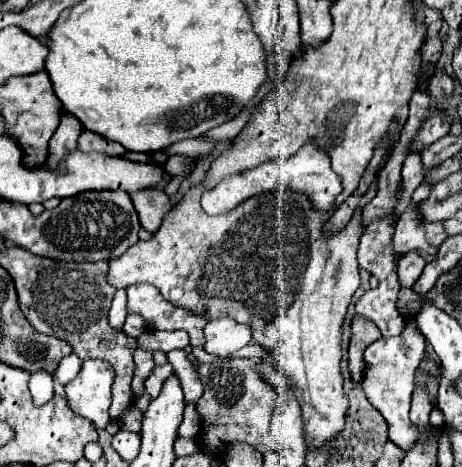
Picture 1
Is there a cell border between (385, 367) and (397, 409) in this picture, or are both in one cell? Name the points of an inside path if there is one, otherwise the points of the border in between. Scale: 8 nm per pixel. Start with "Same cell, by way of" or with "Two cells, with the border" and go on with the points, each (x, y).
Same cell, by way of (397, 394), (392, 404)

